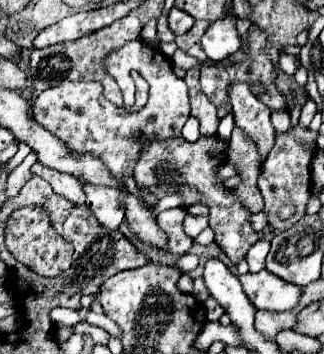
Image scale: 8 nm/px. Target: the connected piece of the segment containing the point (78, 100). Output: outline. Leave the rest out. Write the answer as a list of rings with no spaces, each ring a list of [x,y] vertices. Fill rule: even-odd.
[[[137,39],[109,55],[107,73],[111,77],[115,77],[117,81],[131,79],[129,75],[131,71],[141,73],[141,77],[151,85],[149,103],[137,113],[131,113],[107,101],[103,95],[103,85],[97,81],[65,81],[59,83],[57,87],[43,91],[33,101],[33,117],[37,123],[41,123],[45,129],[57,135],[61,141],[65,141],[71,151],[93,153],[111,169],[111,173],[119,181],[123,181],[127,175],[133,175],[133,167],[139,161],[143,137],[155,137],[155,139],[177,137],[181,135],[181,129],[189,119],[187,85],[173,73],[173,67],[169,65],[167,57],[161,55],[157,47],[151,47],[141,39]],[[135,131],[139,131],[137,141],[133,141]]]

